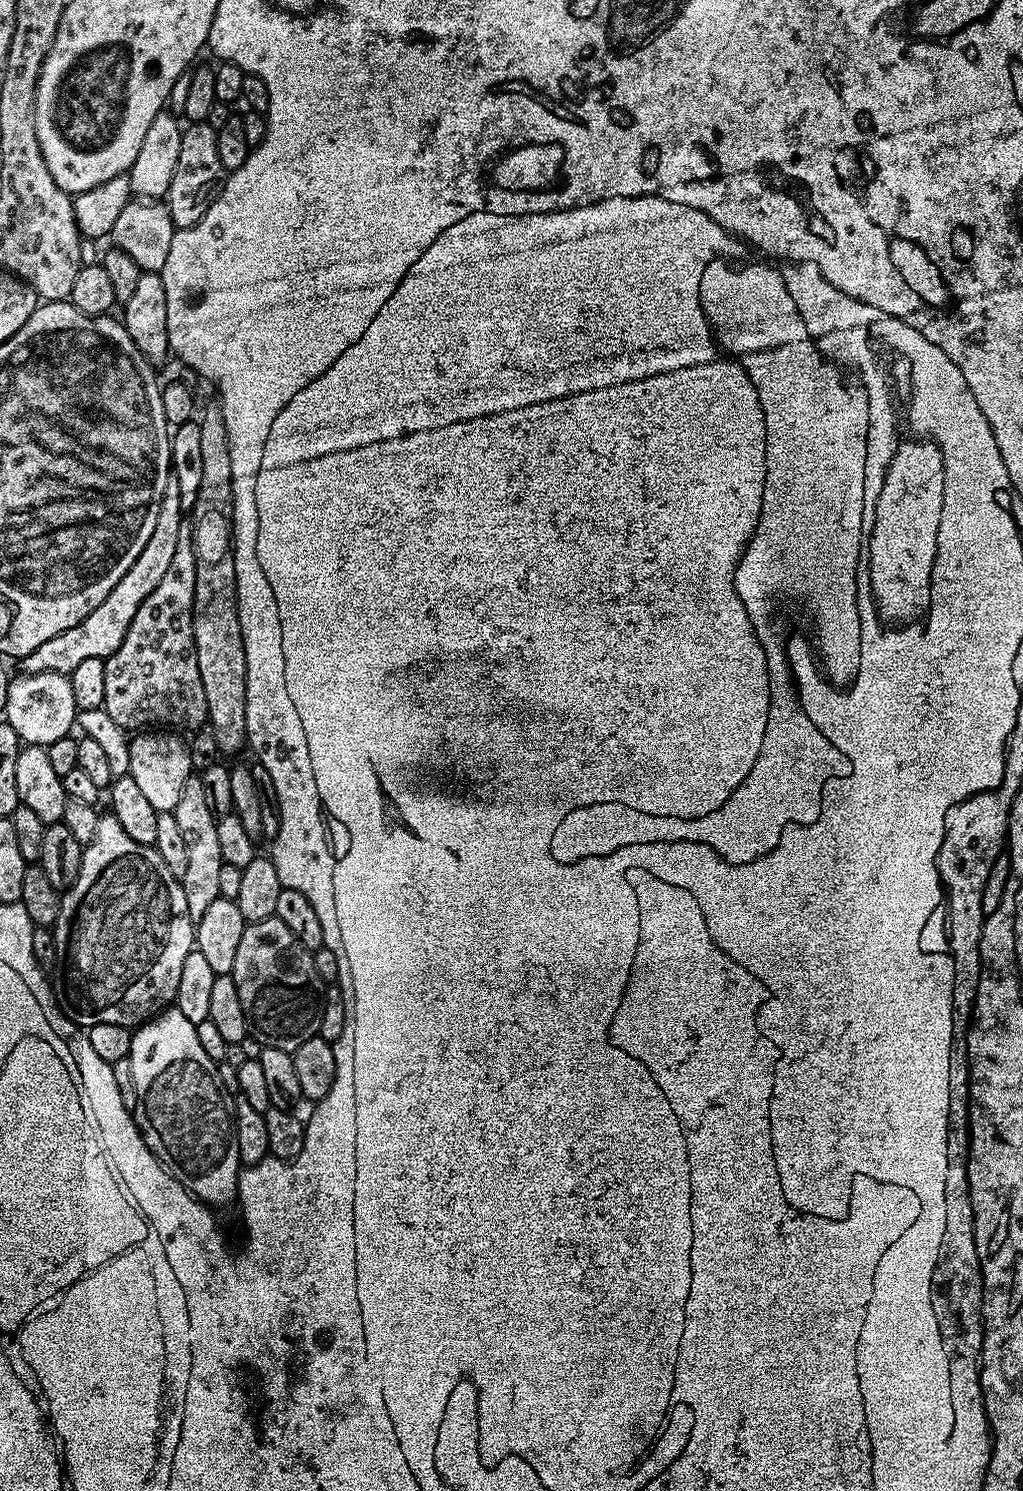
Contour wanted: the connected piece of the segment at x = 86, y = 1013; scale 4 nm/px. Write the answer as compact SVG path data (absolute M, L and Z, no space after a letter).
M111 814L101 815L94 838L84 845L78 878L61 895L54 935L56 1003L75 1024L85 1029L98 1022L114 1022L114 1026L135 1029L159 1016L175 1001L186 954L194 951L194 921L186 910L183 883L170 874L156 847L134 842Z

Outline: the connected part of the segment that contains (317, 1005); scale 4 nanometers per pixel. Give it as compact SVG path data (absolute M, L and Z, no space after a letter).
M276 915L245 923L230 975L238 990L251 1039L256 1039L257 1045L294 1053L306 1038L320 1035L326 981L318 974L315 955L304 948L294 934L290 934L290 929Z

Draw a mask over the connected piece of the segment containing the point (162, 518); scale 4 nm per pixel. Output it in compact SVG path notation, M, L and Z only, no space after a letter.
M169 478L166 482L166 490L162 494L162 506L158 506L158 518L154 521L154 530L147 540L146 546L142 546L142 554L134 558L134 566L122 574L122 582L106 594L102 606L90 610L90 614L78 626L70 626L70 630L62 630L50 642L42 642L38 650L30 650L30 654L19 657L19 671L24 674L38 674L39 672L69 673L74 670L86 658L98 658L104 660L113 656L122 646L126 638L126 630L130 630L130 622L134 622L134 614L138 614L138 606L154 594L158 582L166 574L170 562L174 559L174 553L178 550L178 534L186 524L186 509L182 506L182 494L178 494L178 482L175 478Z

